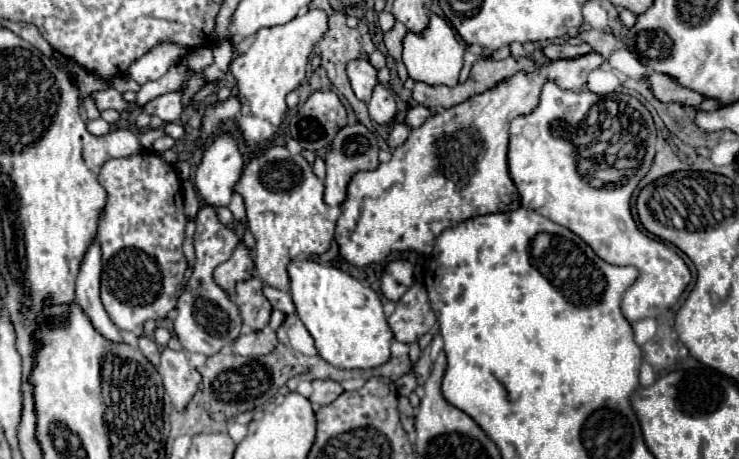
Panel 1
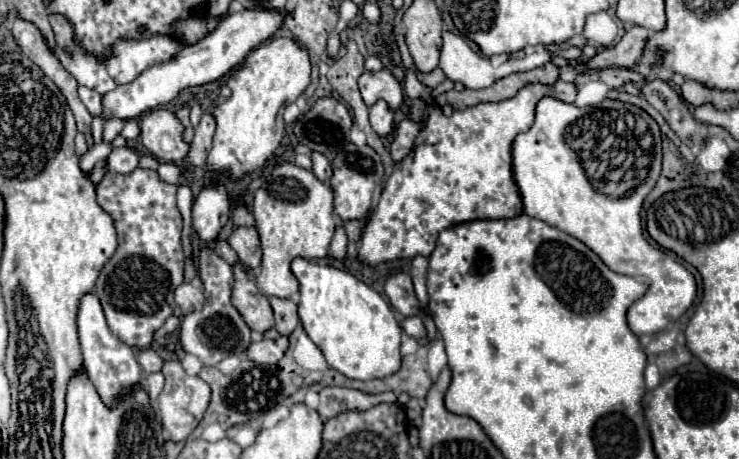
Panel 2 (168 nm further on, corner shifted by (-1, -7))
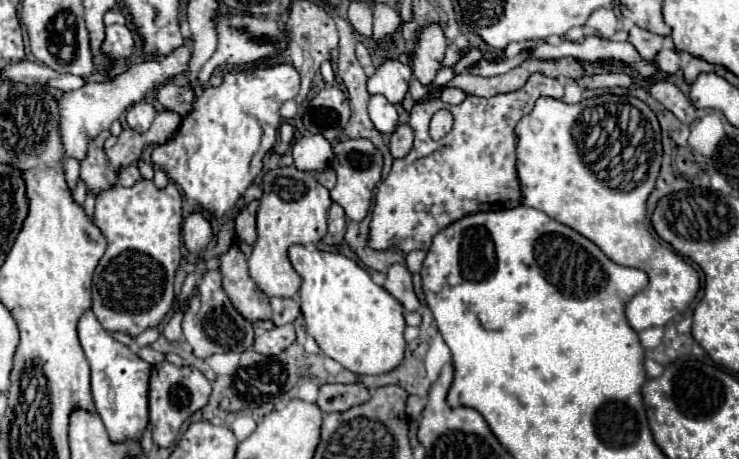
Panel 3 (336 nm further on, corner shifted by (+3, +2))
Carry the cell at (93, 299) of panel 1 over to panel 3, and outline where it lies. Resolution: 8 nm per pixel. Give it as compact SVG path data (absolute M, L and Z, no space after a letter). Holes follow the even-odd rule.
M92 310L84 312L78 322L78 336L84 348L84 354L90 362L92 374L92 398L96 412L102 416L102 422L112 440L138 438L148 424L148 378L150 364L134 354L128 346L114 340L98 322Z

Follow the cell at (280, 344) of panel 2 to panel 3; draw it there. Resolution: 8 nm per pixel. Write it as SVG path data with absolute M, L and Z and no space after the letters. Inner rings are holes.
M292 324L276 326L276 328L266 330L266 332L262 332L260 336L256 336L252 348L254 348L256 352L260 352L260 354L274 356L274 354L280 354L284 348L288 348L288 346L294 342L294 338L296 338L296 334L294 334Z

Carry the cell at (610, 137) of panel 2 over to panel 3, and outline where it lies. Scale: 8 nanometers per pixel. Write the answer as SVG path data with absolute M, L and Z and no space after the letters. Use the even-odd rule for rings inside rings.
M604 94L586 98L580 104L566 104L562 100L542 96L536 100L534 110L518 122L514 132L522 204L542 210L550 218L580 232L584 238L592 240L612 262L640 268L648 274L648 288L638 292L626 304L626 318L630 326L640 332L650 326L664 326L680 316L700 288L698 272L672 250L654 242L648 228L642 224L642 218L646 216L646 198L654 188L662 160L660 126L656 114L642 100L632 96Z

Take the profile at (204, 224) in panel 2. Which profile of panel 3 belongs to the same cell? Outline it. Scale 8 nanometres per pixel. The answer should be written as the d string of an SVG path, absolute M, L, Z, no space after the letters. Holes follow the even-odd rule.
M202 210L192 212L184 218L182 232L184 232L184 244L190 252L200 252L214 240L214 230L212 230L210 216Z

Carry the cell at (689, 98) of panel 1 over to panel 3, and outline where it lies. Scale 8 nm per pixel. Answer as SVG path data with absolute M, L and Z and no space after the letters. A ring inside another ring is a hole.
M692 58L690 62L688 62L688 66L684 68L684 80L686 80L686 84L692 84L700 74L704 74L704 72L714 72L716 74L716 66L714 64L708 64L708 62L704 62L704 60L698 60L698 58Z

